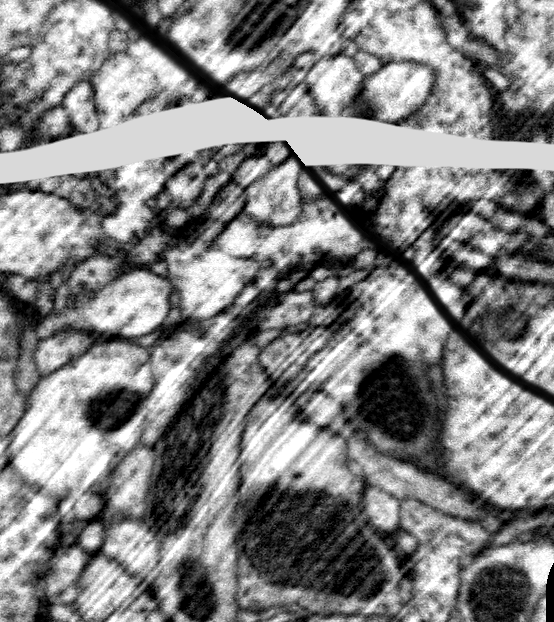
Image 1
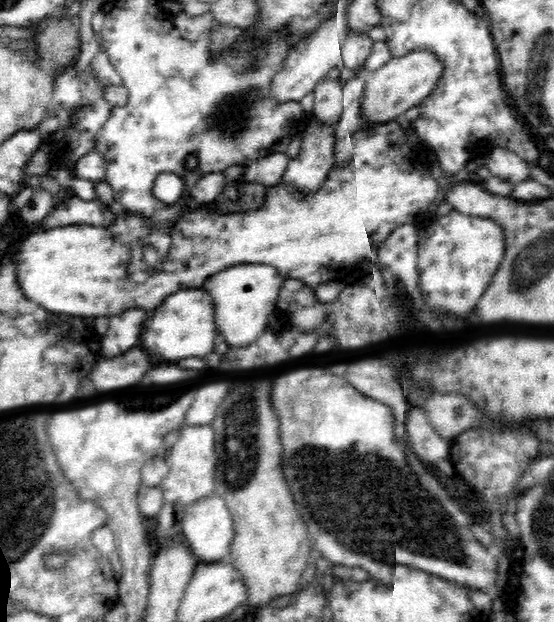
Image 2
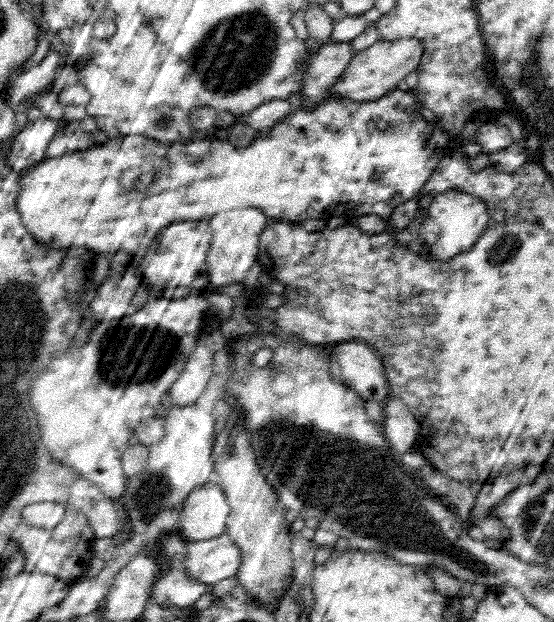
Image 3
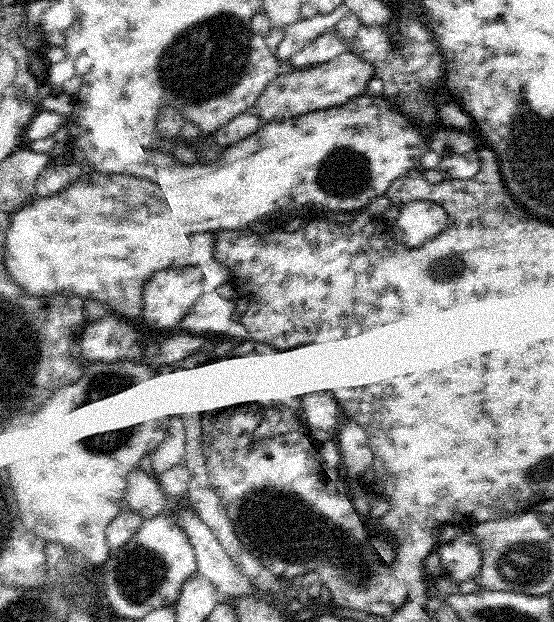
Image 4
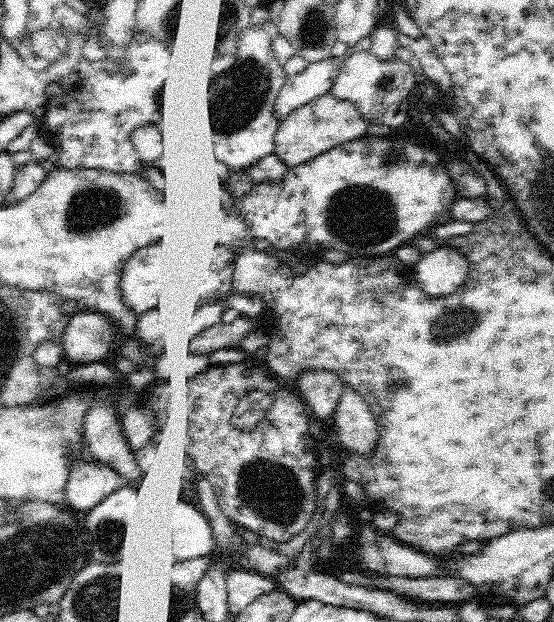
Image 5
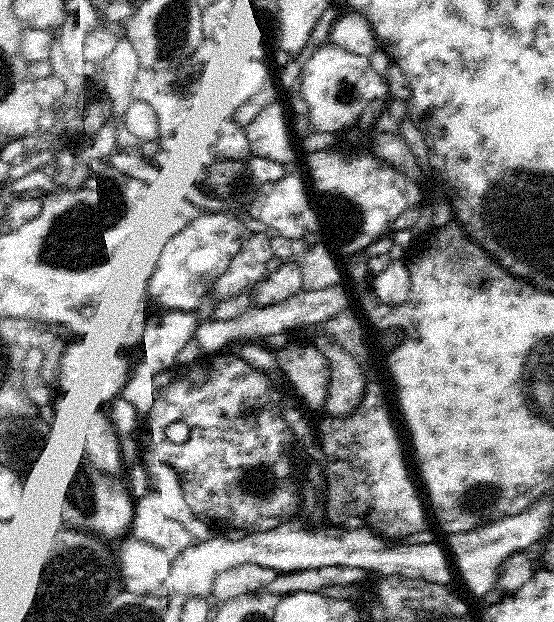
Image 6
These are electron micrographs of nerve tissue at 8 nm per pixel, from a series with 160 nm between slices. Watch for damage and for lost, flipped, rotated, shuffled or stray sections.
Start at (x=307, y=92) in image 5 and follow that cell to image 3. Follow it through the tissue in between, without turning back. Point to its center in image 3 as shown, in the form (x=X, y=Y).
(x=346, y=30)

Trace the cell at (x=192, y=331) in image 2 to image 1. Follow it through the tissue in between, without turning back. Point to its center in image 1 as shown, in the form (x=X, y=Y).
(x=136, y=305)

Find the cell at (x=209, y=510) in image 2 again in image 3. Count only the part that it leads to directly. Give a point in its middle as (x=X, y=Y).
(x=205, y=517)

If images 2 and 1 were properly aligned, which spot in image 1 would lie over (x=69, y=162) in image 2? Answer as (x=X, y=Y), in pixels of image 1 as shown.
(x=49, y=96)

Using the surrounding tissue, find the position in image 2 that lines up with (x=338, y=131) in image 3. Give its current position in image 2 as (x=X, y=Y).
(x=342, y=189)

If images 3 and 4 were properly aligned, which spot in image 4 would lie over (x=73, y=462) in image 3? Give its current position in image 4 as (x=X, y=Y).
(x=61, y=533)

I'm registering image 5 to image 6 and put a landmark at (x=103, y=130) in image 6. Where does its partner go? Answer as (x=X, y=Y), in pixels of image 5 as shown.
(x=102, y=139)

